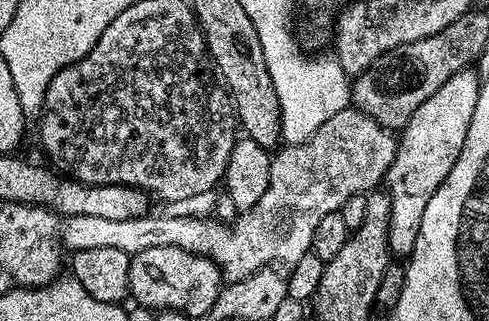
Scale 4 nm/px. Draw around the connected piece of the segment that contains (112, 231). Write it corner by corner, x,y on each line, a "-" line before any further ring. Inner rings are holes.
349,107
338,111
338,115
326,119
310,139
297,145
285,144
271,158
269,187
262,199
249,204
244,213
233,225
224,221
214,221
211,216
188,218
164,218
161,215
149,215
138,219
102,219
95,215
69,217
62,225
62,245
68,251
86,251
87,249
117,249
129,255
146,251
151,245
169,245
182,247
191,253
208,257
220,268
220,276
225,282
235,282
254,275
268,266
290,267
302,259
312,248
314,229
325,215
338,213
340,208
359,193
367,194
375,190
376,185
388,176
388,169
396,158
397,138
389,130
381,127
359,109

